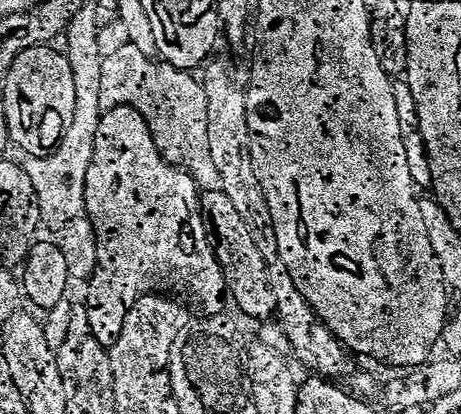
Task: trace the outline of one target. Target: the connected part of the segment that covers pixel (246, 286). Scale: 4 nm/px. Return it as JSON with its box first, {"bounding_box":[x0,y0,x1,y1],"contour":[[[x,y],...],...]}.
{"bounding_box":[201,189,276,319],"contour":[[[222,189],[205,191],[201,195],[201,199],[202,213],[208,223],[209,229],[212,231],[213,241],[216,243],[214,254],[218,258],[218,263],[222,269],[222,275],[226,281],[226,288],[233,305],[235,302],[250,318],[273,319],[275,317],[276,295],[272,292],[272,284],[268,280],[268,268],[264,264],[264,256],[256,244],[256,240],[252,236],[248,224],[244,224],[244,219],[240,217],[240,212],[236,212],[236,207],[232,205],[232,200],[228,200],[228,196]]]}

